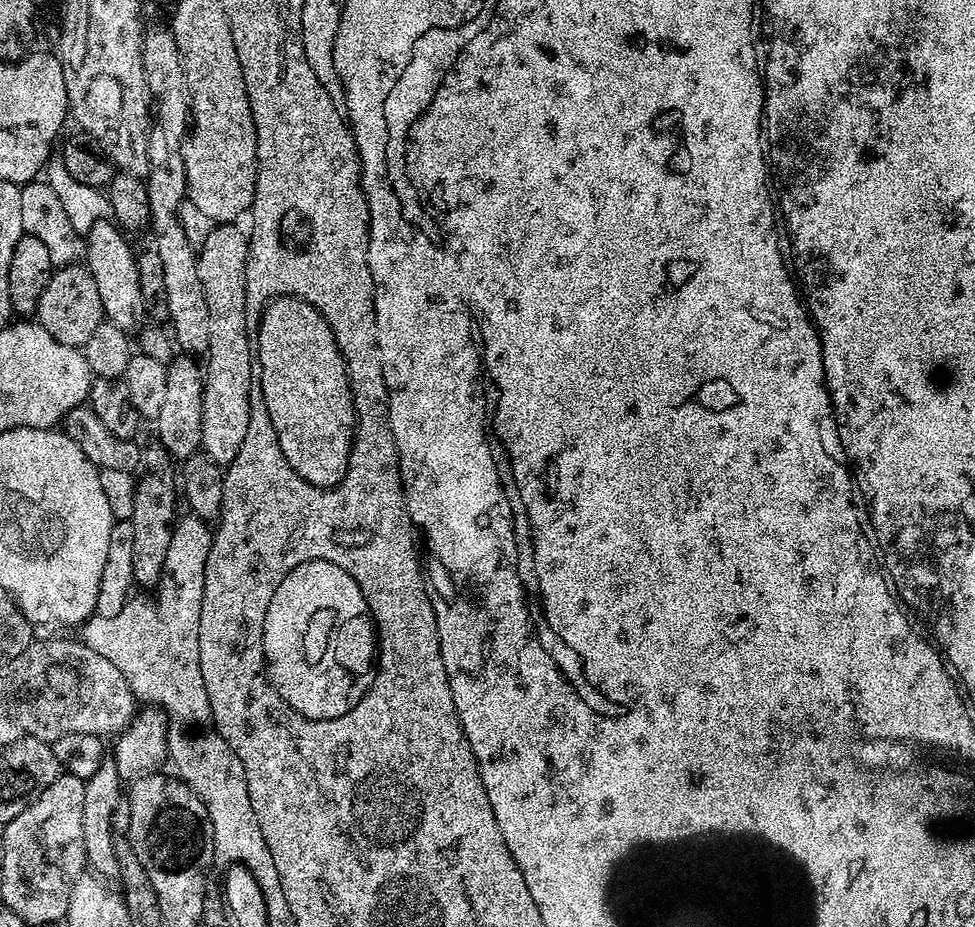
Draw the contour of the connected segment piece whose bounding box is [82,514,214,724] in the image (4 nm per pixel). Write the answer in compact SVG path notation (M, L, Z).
M181 515L172 530L170 551L166 554L162 578L154 589L156 597L152 597L152 594L133 595L122 607L122 612L114 618L102 618L93 614L82 625L82 643L90 646L90 650L98 650L102 658L110 658L110 662L122 670L132 688L132 695L149 705L159 705L175 723L177 720L180 724L204 724L212 720L212 706L208 701L198 658L198 622L202 614L206 558L210 554L214 535L213 529L208 528L211 528L209 521L198 515Z

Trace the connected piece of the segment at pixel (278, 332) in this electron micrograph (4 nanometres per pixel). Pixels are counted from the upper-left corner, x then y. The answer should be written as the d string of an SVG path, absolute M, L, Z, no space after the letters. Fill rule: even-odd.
M278 296L265 308L259 325L255 329L254 356L258 361L258 383L264 395L266 410L270 414L272 431L276 433L276 443L284 455L284 463L292 467L292 470L300 475L301 480L310 482L314 486L319 488L337 487L346 474L350 454L353 450L352 438L356 435L356 398L348 381L348 365L342 358L340 343L337 342L335 334L332 333L332 327L328 324L328 319L324 317L323 312L317 310L315 304L308 304L305 300L300 300L296 296Z

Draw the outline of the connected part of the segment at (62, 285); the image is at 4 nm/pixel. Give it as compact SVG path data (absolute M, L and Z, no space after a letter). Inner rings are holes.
M80 262L57 267L42 292L34 316L49 334L58 338L58 342L83 349L84 344L90 342L90 334L94 334L94 330L98 330L98 326L106 320L102 297L98 295L98 286L94 286L94 278L87 267Z

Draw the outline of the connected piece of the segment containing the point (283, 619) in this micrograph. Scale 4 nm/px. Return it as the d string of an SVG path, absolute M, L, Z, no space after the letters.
M333 560L302 562L276 584L262 625L262 660L276 693L311 720L333 720L346 714L370 691L378 671L378 633L364 591L356 579Z

